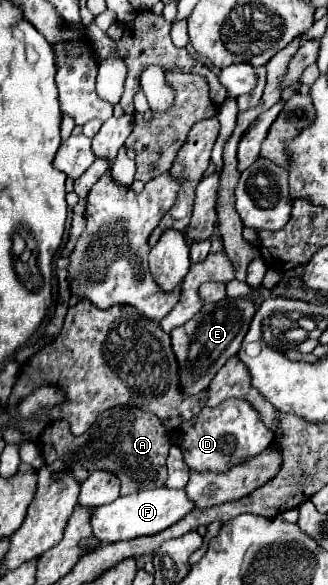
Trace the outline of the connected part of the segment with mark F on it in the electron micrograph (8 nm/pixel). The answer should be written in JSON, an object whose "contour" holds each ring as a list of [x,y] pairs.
{"contour":[[[162,486],[154,490],[136,492],[132,496],[120,496],[112,504],[94,508],[90,514],[90,526],[96,538],[100,538],[104,544],[110,544],[110,542],[120,542],[120,540],[132,540],[138,536],[158,534],[164,528],[182,520],[190,510],[194,510],[194,502],[186,496],[184,490],[170,490]]]}

